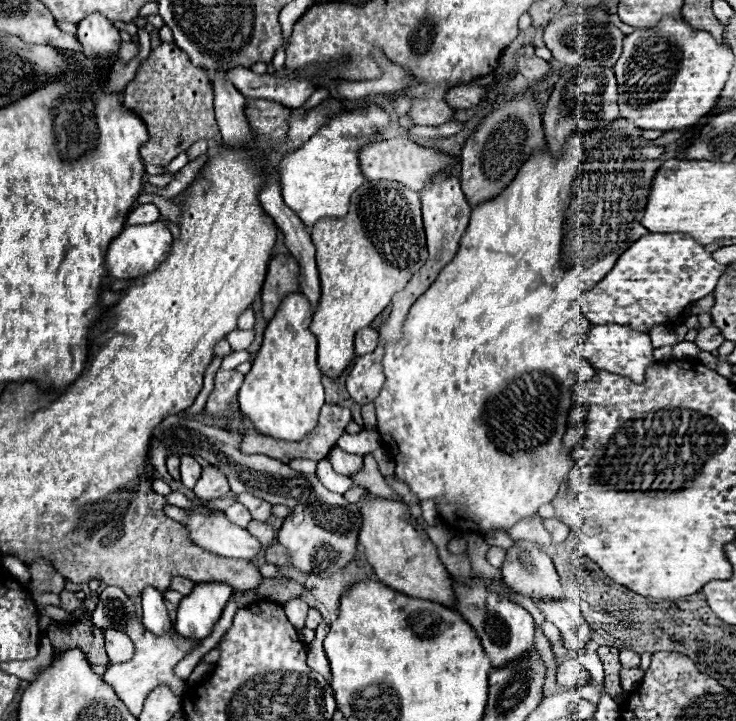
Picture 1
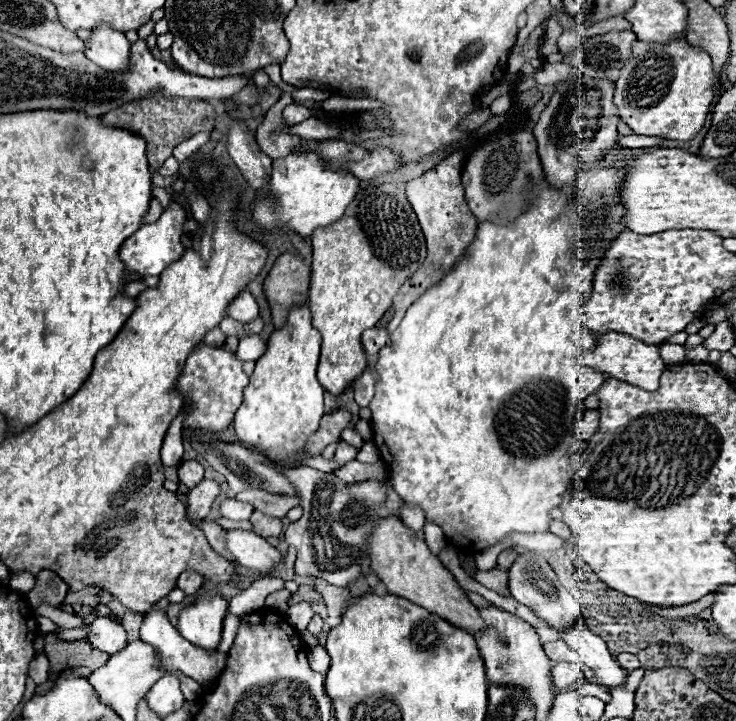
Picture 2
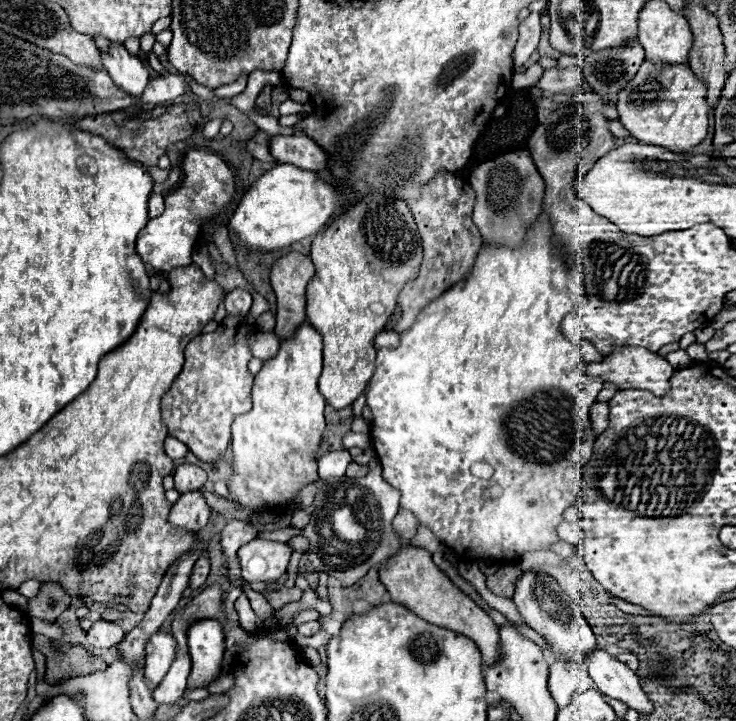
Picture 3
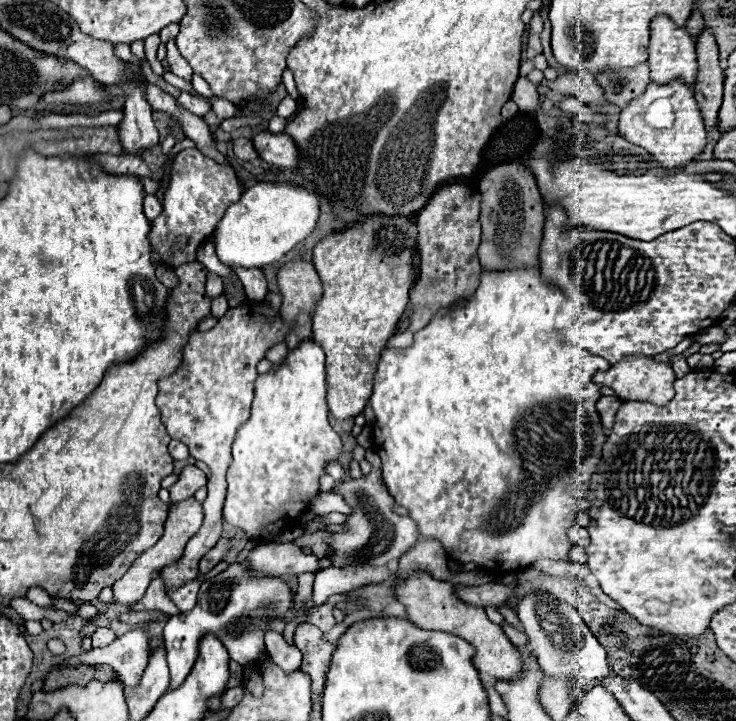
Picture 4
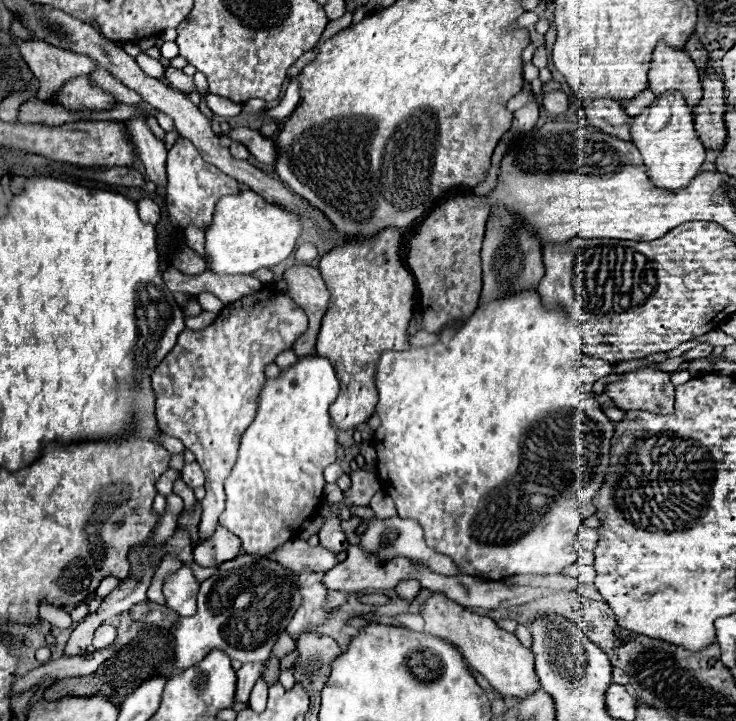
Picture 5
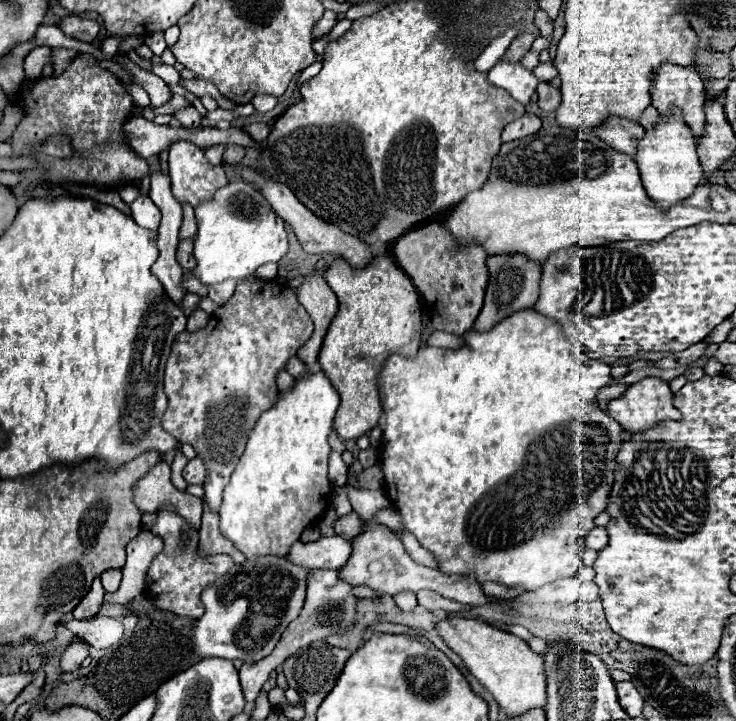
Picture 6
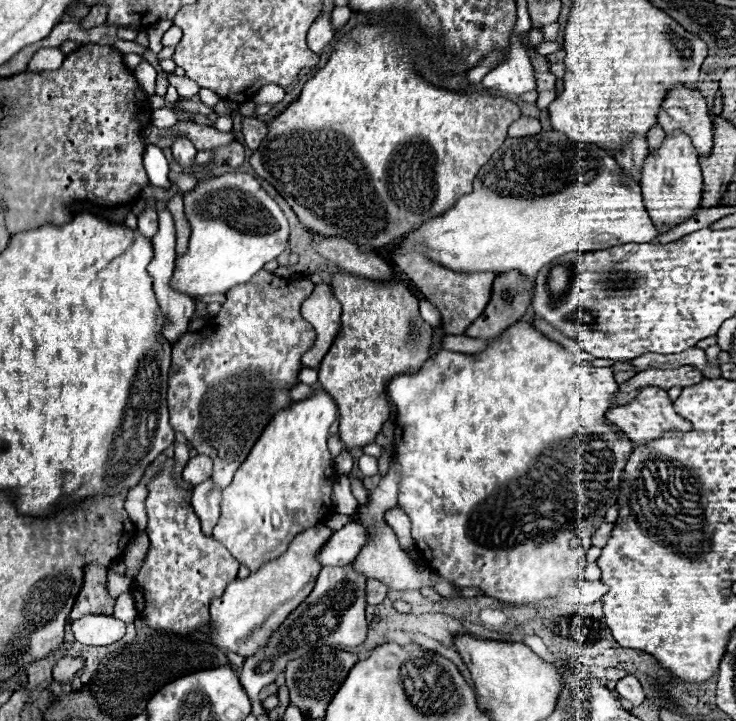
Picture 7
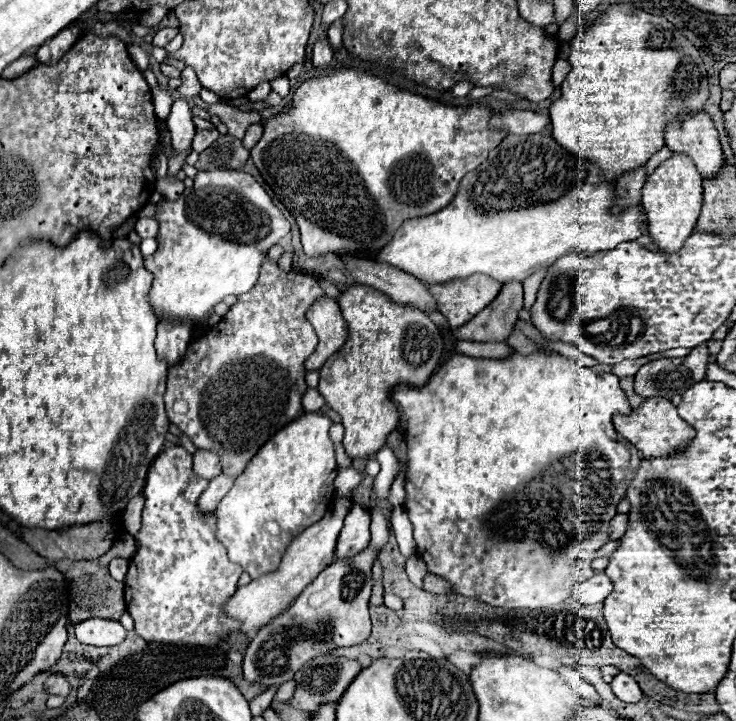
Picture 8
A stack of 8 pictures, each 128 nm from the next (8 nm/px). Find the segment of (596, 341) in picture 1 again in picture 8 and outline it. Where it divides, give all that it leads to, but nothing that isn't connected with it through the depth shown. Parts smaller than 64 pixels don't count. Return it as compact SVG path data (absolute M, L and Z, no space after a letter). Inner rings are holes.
M648 398L644 404L640 404L640 408L632 410L628 416L616 414L612 418L612 422L614 422L616 432L640 450L642 458L656 458L656 456L676 454L676 452L684 450L684 446L696 436L694 428L690 424L686 424L676 414L676 406L670 400L664 400L664 398Z

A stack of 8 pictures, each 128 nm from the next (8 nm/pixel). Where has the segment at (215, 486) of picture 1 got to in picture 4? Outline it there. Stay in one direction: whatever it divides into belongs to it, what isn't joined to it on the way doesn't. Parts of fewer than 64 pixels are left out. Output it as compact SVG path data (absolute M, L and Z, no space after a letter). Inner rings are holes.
M188 498L188 500L182 500L178 506L172 506L172 510L168 512L168 520L166 520L166 530L162 534L162 538L158 540L156 546L148 548L146 552L142 552L138 556L138 560L132 564L132 568L126 572L126 576L122 576L112 588L114 588L114 602L112 606L118 606L118 608L132 608L136 602L140 602L140 598L146 594L146 588L148 584L152 582L152 574L160 572L164 566L172 564L172 562L178 562L184 554L184 548L188 544L188 540L198 532L198 528L202 526L202 504L196 502L194 498Z

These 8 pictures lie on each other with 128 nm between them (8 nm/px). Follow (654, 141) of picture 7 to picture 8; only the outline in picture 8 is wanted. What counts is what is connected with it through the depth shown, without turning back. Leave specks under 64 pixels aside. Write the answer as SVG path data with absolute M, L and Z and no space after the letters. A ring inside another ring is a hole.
M662 148L660 152L656 152L656 154L648 160L648 164L646 164L646 174L652 174L664 160L668 160L668 156L672 156L672 152L670 152L668 148Z

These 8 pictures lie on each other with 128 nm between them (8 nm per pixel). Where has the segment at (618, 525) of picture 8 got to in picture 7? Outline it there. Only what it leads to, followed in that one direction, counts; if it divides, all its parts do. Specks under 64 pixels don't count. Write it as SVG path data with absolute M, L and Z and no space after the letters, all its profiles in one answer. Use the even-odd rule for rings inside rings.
M604 522L604 524L602 524L602 526L596 530L596 534L592 536L592 546L604 548L604 544L608 542L608 536L610 536L610 532L612 532L612 524Z

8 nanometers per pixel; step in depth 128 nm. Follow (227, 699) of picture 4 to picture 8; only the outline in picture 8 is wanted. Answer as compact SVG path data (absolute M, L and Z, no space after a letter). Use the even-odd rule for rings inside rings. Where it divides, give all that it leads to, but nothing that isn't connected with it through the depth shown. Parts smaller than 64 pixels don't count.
M388 446L382 448L374 458L380 462L382 470L374 478L376 508L372 508L372 540L368 548L358 556L352 556L352 560L336 560L326 566L284 614L256 632L246 648L246 680L260 682L264 686L288 682L304 668L308 660L328 654L340 646L362 644L370 636L368 602L372 594L372 564L390 538L386 512L392 510L392 504L388 502L388 492L400 472L400 462Z

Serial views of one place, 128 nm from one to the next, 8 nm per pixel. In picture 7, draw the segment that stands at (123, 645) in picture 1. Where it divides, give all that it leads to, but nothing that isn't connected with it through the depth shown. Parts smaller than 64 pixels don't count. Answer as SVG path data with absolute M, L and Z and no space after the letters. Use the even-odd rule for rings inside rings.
M92 614L72 622L72 632L86 646L108 646L126 634L126 624L114 616Z

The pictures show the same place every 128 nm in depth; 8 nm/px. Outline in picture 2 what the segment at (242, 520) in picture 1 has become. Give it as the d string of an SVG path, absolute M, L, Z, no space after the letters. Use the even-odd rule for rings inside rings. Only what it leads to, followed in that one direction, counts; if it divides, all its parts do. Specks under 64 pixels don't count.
M226 498L222 504L220 504L220 514L228 520L248 520L250 514L252 514L254 506L252 504L246 504L246 502L240 502L236 498Z

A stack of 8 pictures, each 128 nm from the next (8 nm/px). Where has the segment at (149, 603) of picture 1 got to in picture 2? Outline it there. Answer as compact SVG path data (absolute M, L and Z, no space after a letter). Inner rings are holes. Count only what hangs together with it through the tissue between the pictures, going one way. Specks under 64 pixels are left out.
M150 608L148 614L144 616L144 624L140 626L140 640L144 640L146 644L150 644L154 650L156 650L156 656L162 664L162 668L166 672L170 670L180 670L184 672L186 676L194 678L196 682L200 684L206 684L210 680L214 680L216 676L220 676L220 672L224 670L224 664L226 664L226 658L228 654L226 652L206 652L206 650L200 650L196 646L192 646L188 640L184 640L180 636L180 632L168 622L166 614L164 612L158 612L156 608Z

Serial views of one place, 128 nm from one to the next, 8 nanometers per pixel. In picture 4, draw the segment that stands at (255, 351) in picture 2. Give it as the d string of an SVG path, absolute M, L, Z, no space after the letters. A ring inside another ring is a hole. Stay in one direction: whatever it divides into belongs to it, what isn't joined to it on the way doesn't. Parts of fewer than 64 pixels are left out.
M284 342L272 346L272 348L266 352L266 360L270 360L272 364L280 364L286 356L288 356L288 348L286 348Z

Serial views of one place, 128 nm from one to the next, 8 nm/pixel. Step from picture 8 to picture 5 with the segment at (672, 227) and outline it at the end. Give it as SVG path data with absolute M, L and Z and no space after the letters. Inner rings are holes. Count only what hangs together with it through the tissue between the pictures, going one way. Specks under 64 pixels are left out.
M678 92L658 96L656 102L646 108L640 116L632 118L632 142L638 146L646 172L656 188L680 190L686 188L704 164L706 150L694 130L692 114Z

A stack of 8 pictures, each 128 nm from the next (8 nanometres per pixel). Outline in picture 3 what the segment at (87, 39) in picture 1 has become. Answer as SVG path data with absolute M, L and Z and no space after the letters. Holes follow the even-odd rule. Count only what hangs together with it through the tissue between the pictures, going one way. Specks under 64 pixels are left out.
M112 42L110 50L102 54L104 60L104 68L110 74L110 78L114 80L114 84L118 88L122 88L130 98L140 100L146 84L148 84L148 70L142 64L140 58L132 56L124 44Z

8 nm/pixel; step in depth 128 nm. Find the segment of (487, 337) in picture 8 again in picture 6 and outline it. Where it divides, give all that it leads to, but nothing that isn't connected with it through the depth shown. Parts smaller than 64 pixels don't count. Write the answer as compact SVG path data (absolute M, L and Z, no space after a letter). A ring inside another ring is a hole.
M522 254L490 256L486 260L486 264L490 270L490 280L488 280L488 288L486 288L484 308L472 326L472 330L476 330L476 332L486 332L486 330L494 328L500 320L504 320L506 316L514 314L514 312L534 308L534 304L538 300L538 286L540 286L540 266L538 264L530 262Z

